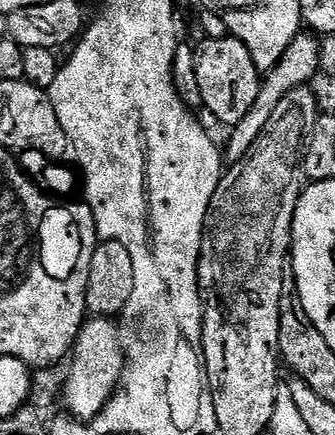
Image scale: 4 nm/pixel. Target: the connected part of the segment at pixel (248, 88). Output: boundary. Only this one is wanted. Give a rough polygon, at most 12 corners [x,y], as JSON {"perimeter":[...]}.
{"perimeter":[[227,34],[194,48],[202,108],[233,126],[262,80]]}

